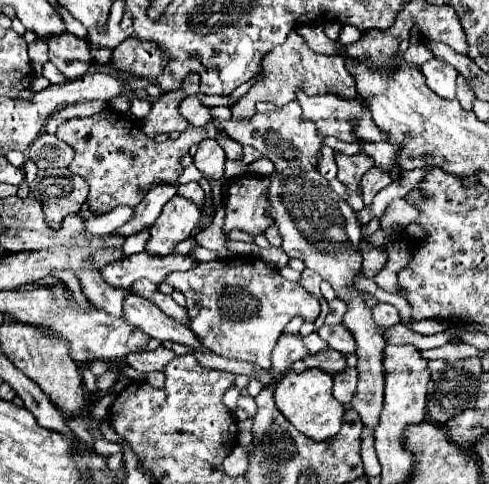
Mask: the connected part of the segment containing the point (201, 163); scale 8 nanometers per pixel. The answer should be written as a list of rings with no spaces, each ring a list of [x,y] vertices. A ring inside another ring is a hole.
[[[203,139],[195,153],[195,167],[205,173],[205,177],[223,179],[225,171],[225,151],[217,143],[217,139]]]

